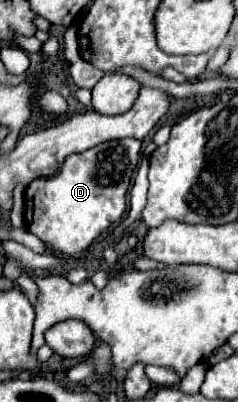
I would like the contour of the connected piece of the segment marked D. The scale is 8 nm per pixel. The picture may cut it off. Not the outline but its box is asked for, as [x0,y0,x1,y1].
[26,139,142,255]

